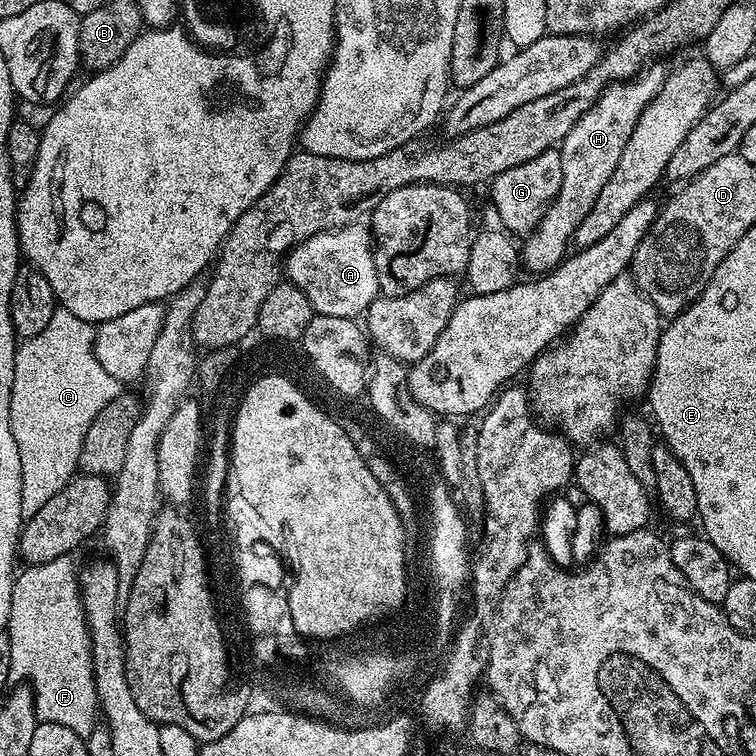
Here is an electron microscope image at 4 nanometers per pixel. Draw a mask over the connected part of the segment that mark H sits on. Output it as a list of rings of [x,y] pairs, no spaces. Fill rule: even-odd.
[[[658,65],[647,67],[643,74],[633,79],[609,84],[596,107],[577,122],[574,130],[570,130],[567,143],[572,144],[572,149],[563,155],[565,164],[562,186],[522,244],[522,264],[525,269],[536,272],[532,274],[551,272],[560,267],[569,255],[568,243],[573,243],[579,224],[590,214],[598,198],[596,192],[602,192],[600,184],[605,186],[607,183],[604,176],[614,174],[636,120],[664,85],[666,71]]]

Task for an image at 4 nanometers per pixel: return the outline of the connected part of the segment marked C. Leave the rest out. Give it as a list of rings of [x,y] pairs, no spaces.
[[[57,307],[54,318],[46,325],[46,330],[42,334],[34,334],[34,338],[23,341],[17,347],[16,361],[14,362],[14,386],[12,387],[12,397],[10,398],[10,430],[14,434],[14,442],[18,442],[18,454],[22,458],[22,498],[26,502],[43,502],[53,498],[63,487],[66,487],[69,480],[77,475],[80,463],[80,451],[84,445],[84,439],[88,433],[89,426],[94,422],[94,418],[118,395],[118,382],[106,370],[102,370],[102,362],[98,362],[94,347],[94,328],[88,321],[78,318],[78,314],[70,314],[70,310]]]

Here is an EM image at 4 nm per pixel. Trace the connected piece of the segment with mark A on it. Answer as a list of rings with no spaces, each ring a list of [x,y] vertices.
[[[353,222],[344,227],[314,234],[296,245],[286,257],[286,276],[310,298],[312,311],[331,316],[353,318],[367,313],[381,295],[378,261],[370,251],[370,228],[367,223]]]

